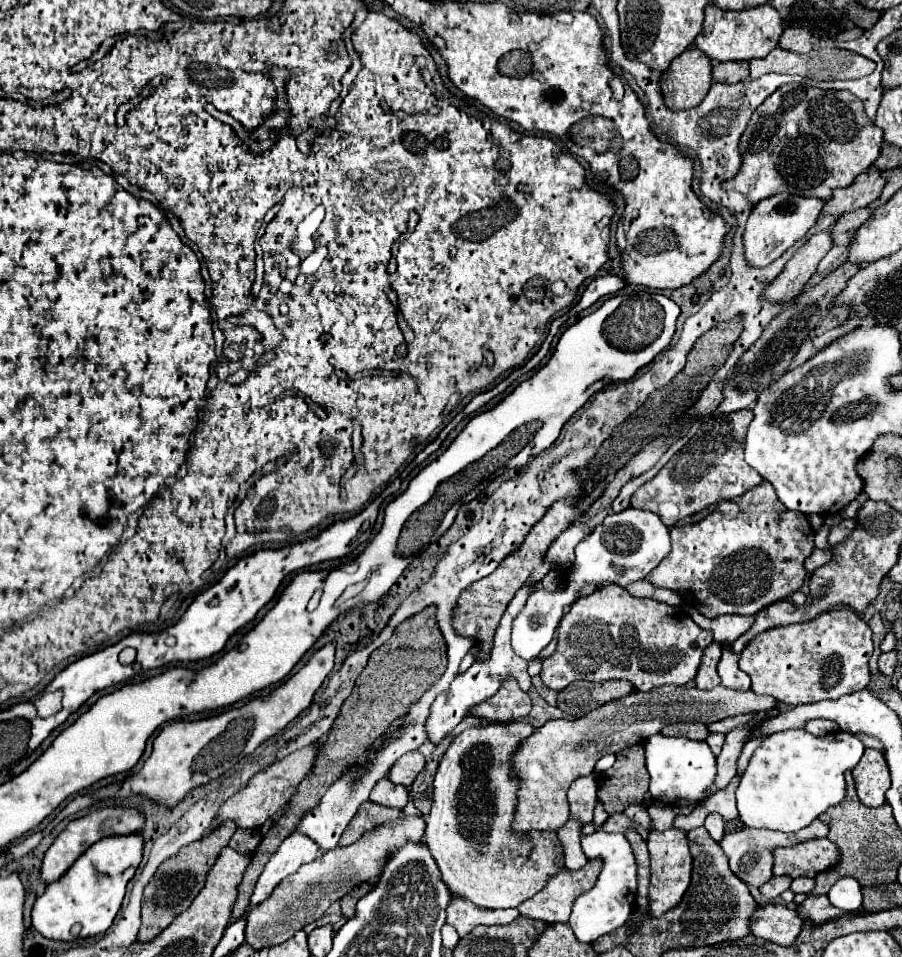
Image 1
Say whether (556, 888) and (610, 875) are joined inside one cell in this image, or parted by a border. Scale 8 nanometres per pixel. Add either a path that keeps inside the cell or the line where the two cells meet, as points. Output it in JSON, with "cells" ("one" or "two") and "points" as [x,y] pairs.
{"cells":"two","points":[[568,922],[574,902],[595,886],[601,872],[602,861],[590,858]]}

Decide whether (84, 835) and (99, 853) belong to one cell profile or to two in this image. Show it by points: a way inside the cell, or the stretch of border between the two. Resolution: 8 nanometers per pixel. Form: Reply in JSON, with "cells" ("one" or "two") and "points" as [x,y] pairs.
{"cells":"two","points":[[47,884],[60,879],[65,874],[65,871],[68,871],[69,867],[97,841],[112,836],[130,835],[137,832]]}

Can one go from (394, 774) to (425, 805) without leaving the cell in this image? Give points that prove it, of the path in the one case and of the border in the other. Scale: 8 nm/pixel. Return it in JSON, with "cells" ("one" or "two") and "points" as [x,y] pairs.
{"cells":"two","points":[[408,788],[413,784],[413,781],[415,781],[417,775],[419,775],[419,773],[421,773],[421,771],[424,769],[424,766],[427,762]]}

